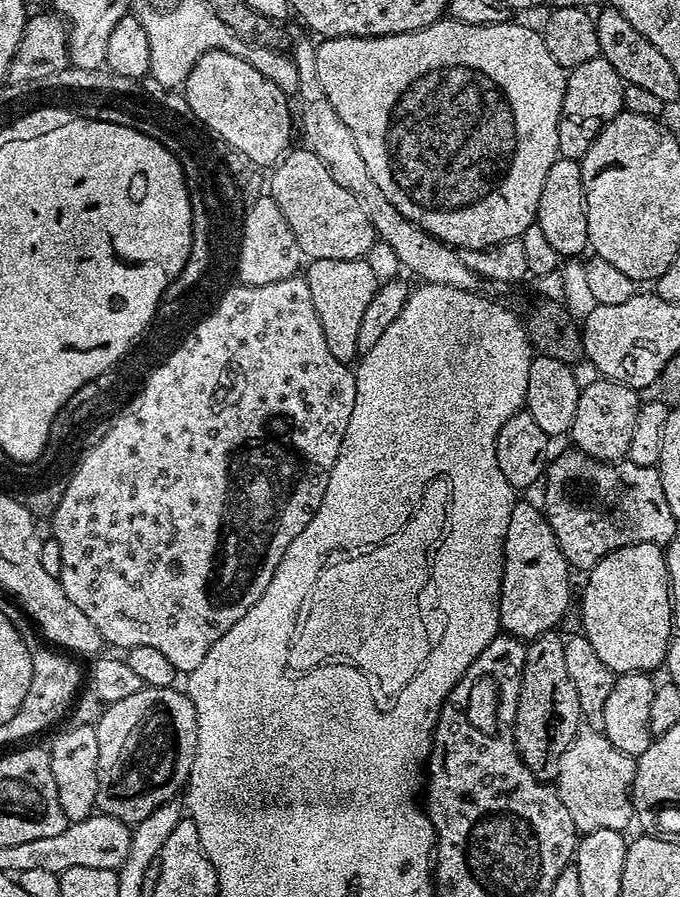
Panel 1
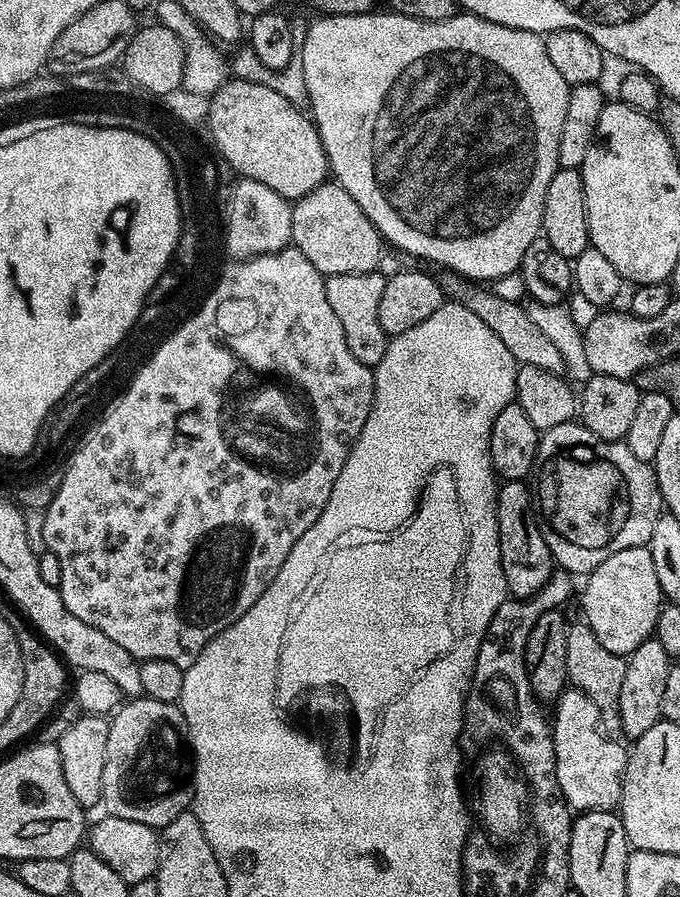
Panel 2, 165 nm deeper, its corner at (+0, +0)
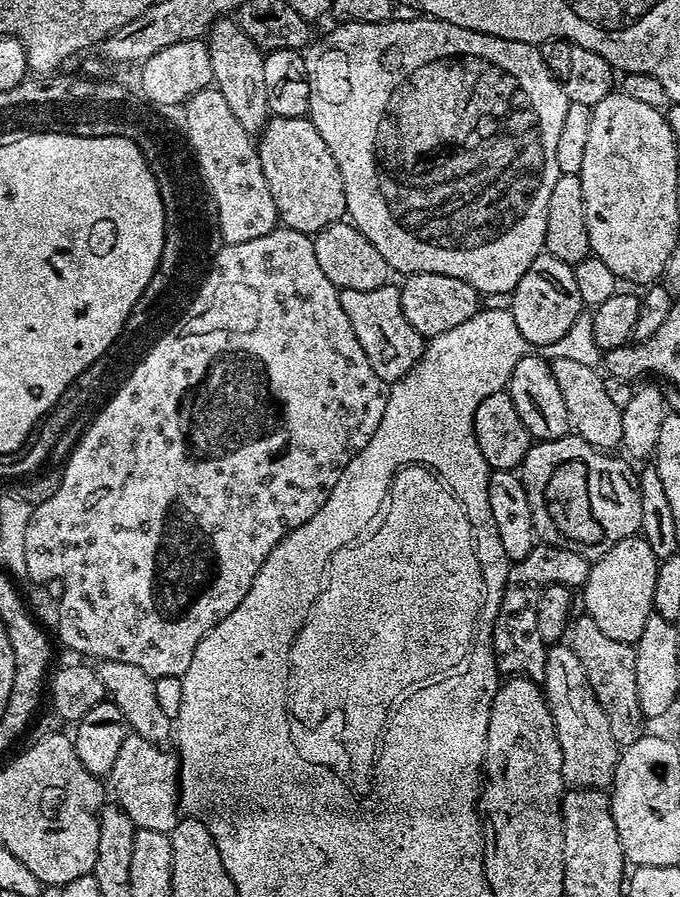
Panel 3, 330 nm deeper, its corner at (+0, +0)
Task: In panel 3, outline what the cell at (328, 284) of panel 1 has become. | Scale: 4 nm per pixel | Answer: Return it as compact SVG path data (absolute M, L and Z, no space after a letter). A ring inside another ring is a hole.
M383 284L378 286L378 290L346 290L339 289L340 301L342 302L342 310L346 310L346 318L350 318L350 326L354 326L354 335L357 336L362 350L366 350L366 358L370 358L370 366L374 366L374 374L378 374L378 378L382 378L385 382L395 382L403 378L406 373L412 369L413 366L420 361L420 355L424 352L426 343L425 337L418 334L418 330L414 330L414 326L410 326L410 322L406 322L406 314L402 314L402 302L400 301L400 290L395 289L394 286Z

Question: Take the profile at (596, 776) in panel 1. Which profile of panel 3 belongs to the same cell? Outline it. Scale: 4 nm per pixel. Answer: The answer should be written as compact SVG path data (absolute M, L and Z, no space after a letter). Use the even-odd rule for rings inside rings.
M557 642L548 648L542 687L544 699L548 701L548 709L552 711L554 718L558 746L562 746L562 774L565 785L572 788L607 789L616 773L621 749L617 748L614 737L610 734L610 722L606 722L606 710L598 706L598 698L594 698L594 690L590 690L590 682L582 670L582 662L578 662L578 654L574 654L574 650L568 647L567 643Z

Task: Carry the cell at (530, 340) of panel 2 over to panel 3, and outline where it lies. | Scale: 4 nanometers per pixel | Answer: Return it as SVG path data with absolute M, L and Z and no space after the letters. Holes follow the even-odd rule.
M567 358L551 361L551 366L562 398L566 401L569 429L598 450L615 449L622 436L621 412L620 408L611 401L601 373L596 368Z

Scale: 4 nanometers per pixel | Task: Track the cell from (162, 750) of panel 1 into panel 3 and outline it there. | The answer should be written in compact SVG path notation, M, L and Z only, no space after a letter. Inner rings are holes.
M135 734L128 735L122 742L122 750L118 750L118 758L110 773L110 792L116 795L113 796L115 803L130 814L130 822L137 828L171 833L178 819L180 762L177 753L168 750Z

